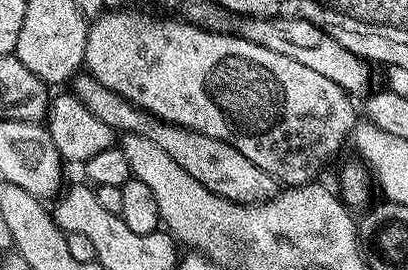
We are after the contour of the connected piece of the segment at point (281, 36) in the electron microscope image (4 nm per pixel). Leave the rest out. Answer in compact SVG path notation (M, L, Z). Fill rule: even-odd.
M250 17L244 18L240 23L243 23L237 31L240 38L248 39L253 45L273 49L273 53L281 53L281 57L293 57L293 61L321 73L321 77L329 77L329 81L333 81L348 95L359 97L368 90L367 82L371 79L370 69L372 68L352 51L342 47L332 35L325 33L312 23L304 19L253 19Z

